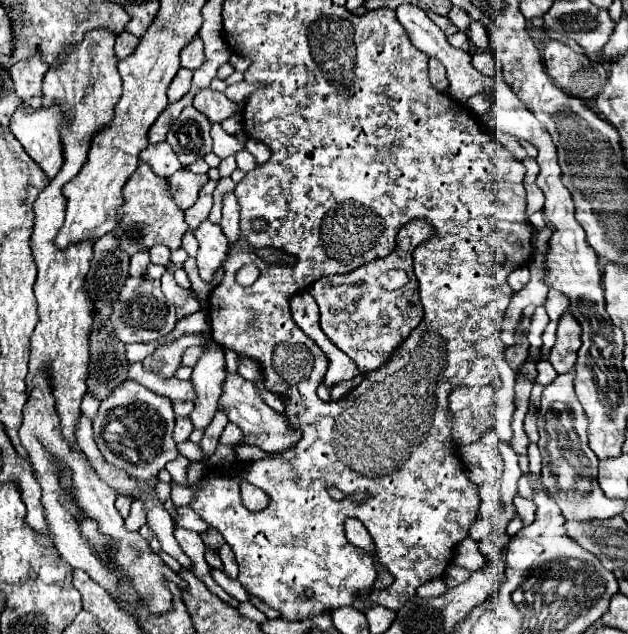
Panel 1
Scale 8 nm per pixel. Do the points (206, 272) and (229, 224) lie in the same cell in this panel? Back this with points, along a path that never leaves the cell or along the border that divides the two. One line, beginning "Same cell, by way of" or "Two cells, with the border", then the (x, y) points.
Two cells, with the border (219, 225), (221, 227), (221, 230), (224, 232), (225, 238), (228, 240), (228, 247), (232, 249)

